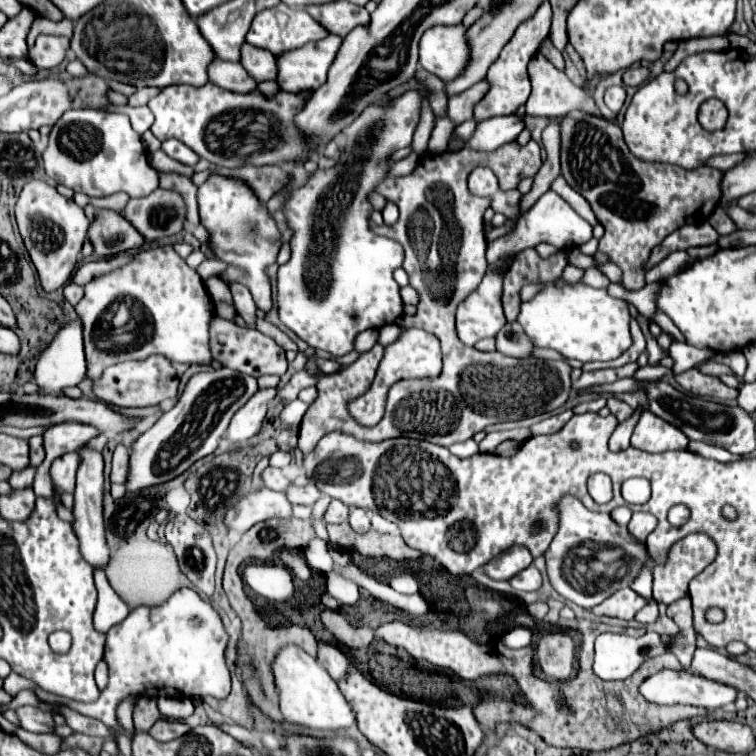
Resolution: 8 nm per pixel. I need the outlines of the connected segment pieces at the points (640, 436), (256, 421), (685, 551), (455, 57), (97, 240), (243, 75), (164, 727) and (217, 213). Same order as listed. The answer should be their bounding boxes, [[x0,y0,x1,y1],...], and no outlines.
[[630,411,688,453],[224,387,276,443],[650,533,716,603],[420,25,468,81],[88,209,144,257],[208,59,258,93],[152,719,190,741],[198,175,282,311]]

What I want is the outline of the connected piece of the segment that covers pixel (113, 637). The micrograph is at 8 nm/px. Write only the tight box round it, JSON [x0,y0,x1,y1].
[3,587,230,738]

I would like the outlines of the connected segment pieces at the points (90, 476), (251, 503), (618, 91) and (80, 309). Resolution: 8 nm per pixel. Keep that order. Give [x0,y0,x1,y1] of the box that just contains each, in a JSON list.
[[72,447,110,569],[226,487,292,533],[604,85,626,113],[76,245,214,381]]

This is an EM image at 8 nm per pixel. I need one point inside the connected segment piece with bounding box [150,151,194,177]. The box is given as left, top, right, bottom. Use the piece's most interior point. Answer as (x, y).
(160, 161)

